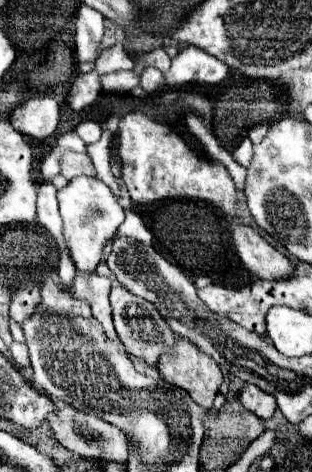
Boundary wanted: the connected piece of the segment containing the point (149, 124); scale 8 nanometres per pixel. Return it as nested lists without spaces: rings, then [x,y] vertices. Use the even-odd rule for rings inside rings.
[[[130,112],[120,120],[118,154],[122,158],[122,182],[138,204],[152,204],[168,198],[194,198],[212,202],[228,216],[236,210],[236,188],[226,166],[200,158],[174,130],[154,122],[142,112]]]

